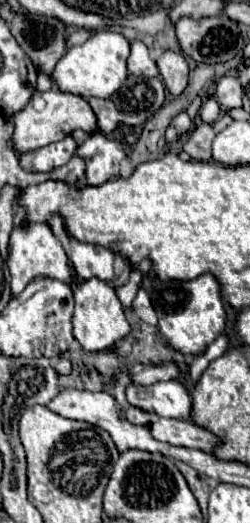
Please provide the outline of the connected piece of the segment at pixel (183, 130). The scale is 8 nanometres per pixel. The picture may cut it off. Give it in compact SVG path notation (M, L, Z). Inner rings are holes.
M180 112L180 114L174 116L172 122L170 122L170 126L174 126L180 136L186 136L186 134L192 130L192 124L194 124L194 120L192 120L186 112Z

